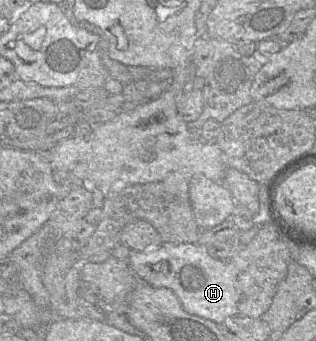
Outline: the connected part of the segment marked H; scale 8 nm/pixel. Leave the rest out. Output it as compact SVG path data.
M198 241L166 243L162 248L144 248L139 257L129 257L128 267L138 282L172 290L189 314L216 324L222 324L238 314L237 268L231 259L218 259L210 255Z

